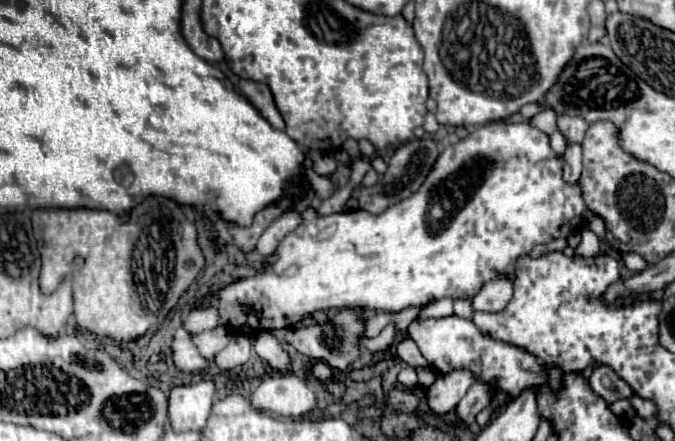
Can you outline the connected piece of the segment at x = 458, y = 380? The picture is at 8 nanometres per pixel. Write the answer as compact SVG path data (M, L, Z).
M467 369L437 375L435 383L427 389L427 405L435 415L449 413L473 385L473 373Z

